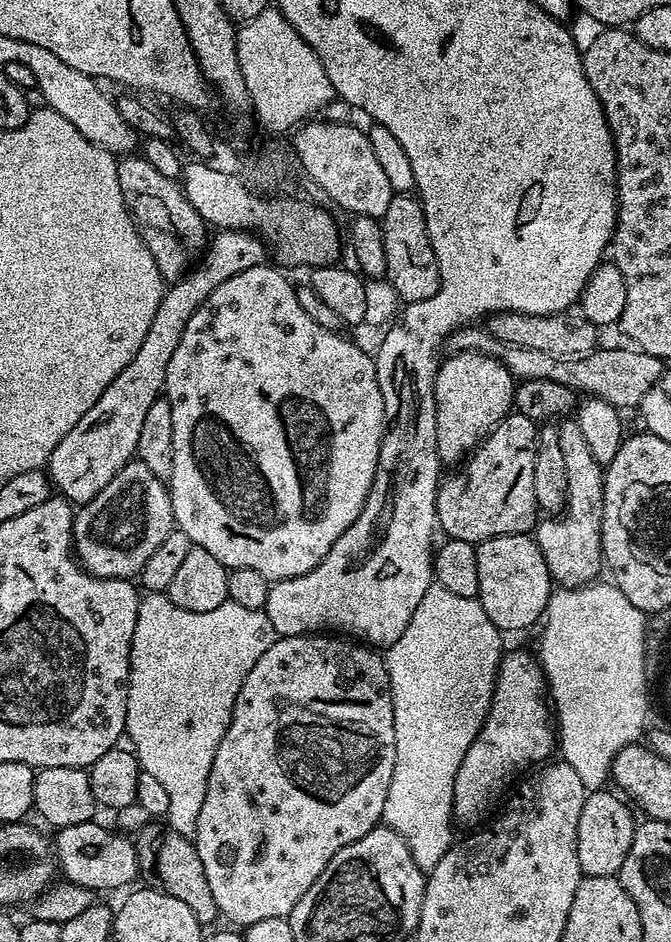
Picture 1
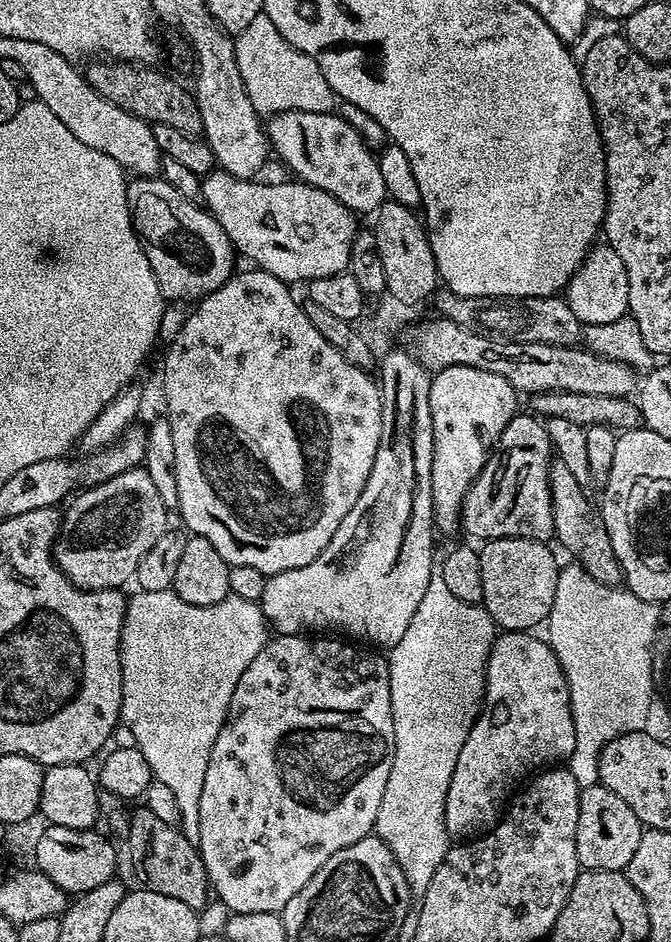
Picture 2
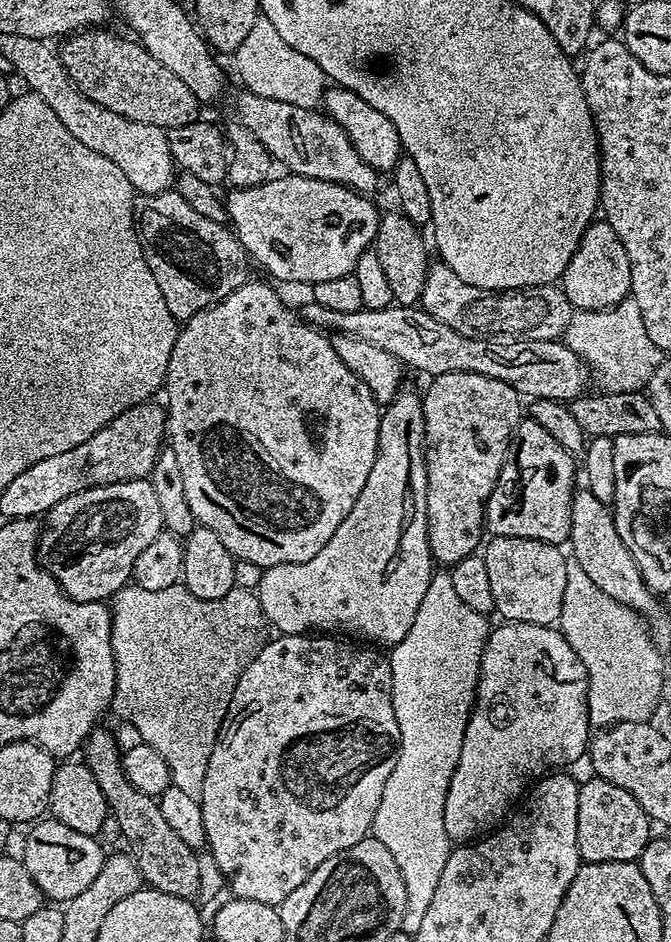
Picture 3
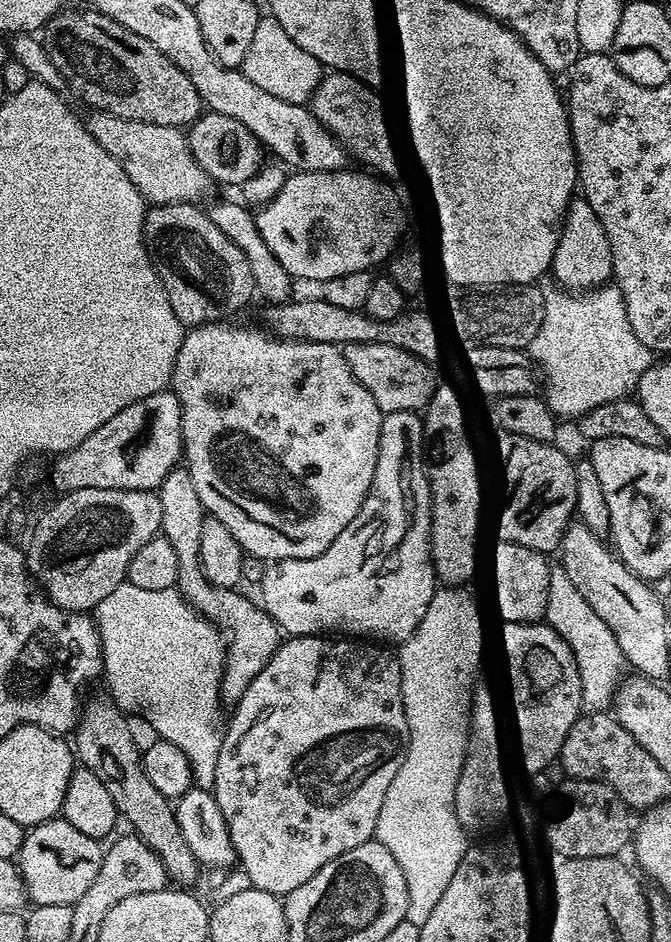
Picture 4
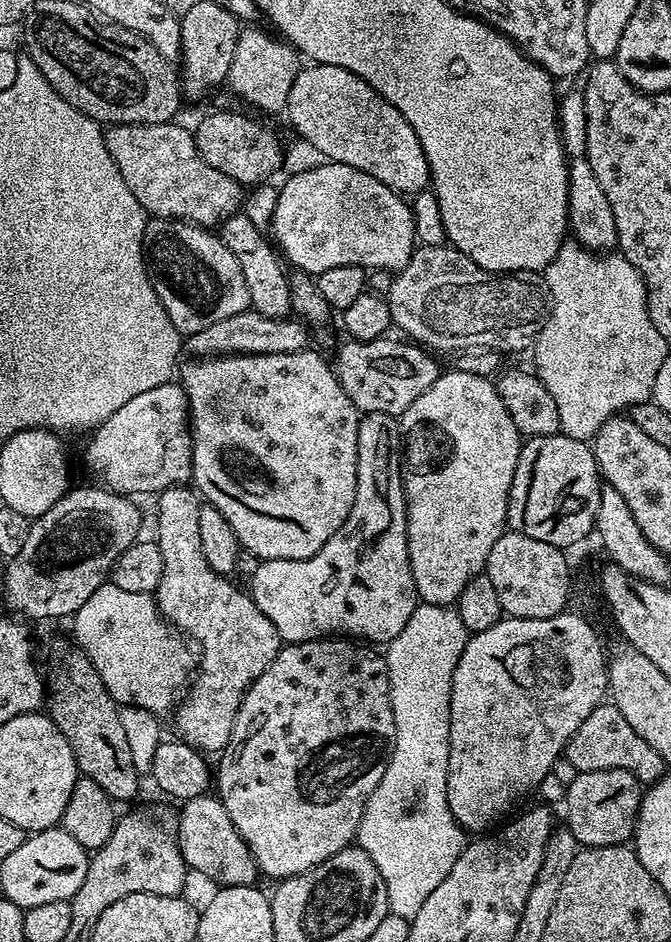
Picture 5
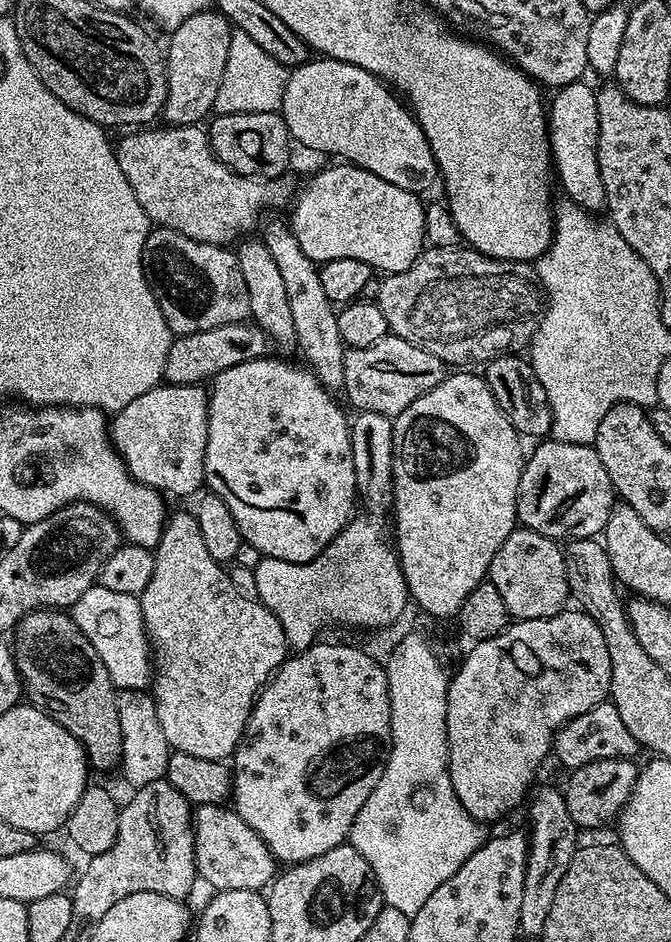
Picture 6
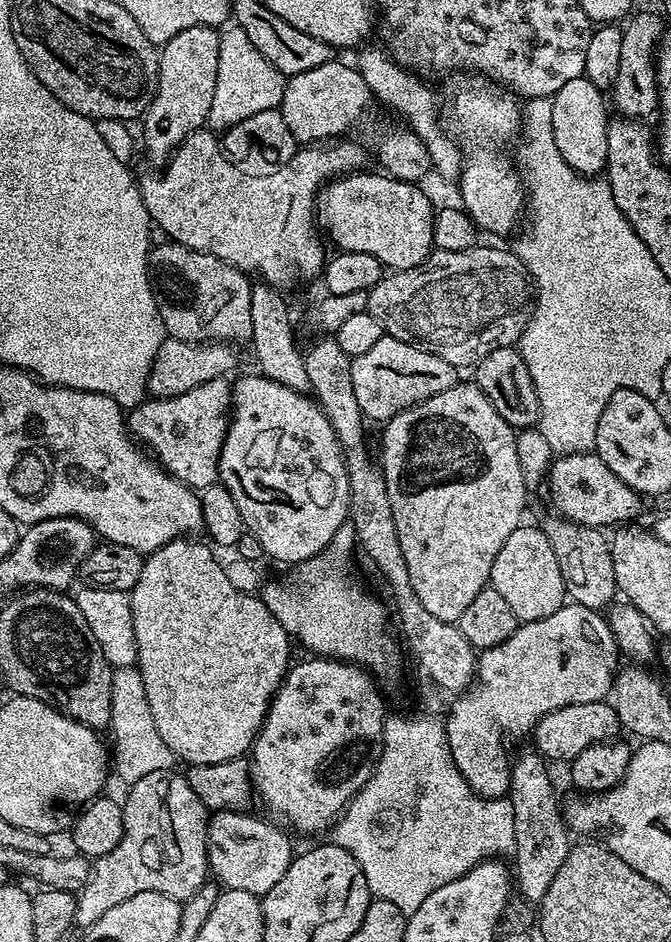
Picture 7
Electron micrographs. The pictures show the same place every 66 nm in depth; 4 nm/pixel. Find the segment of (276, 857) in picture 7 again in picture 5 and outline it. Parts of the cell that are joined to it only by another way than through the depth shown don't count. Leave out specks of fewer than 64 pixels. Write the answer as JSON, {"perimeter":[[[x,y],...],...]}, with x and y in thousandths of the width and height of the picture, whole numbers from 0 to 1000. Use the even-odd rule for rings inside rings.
{"perimeter":[[[316,843],[273,850],[270,862],[265,862],[265,891],[274,915],[288,927],[300,926],[310,934],[323,934],[323,939],[383,937],[385,923],[382,912],[373,907],[367,894],[355,885],[343,864],[331,851]]]}

